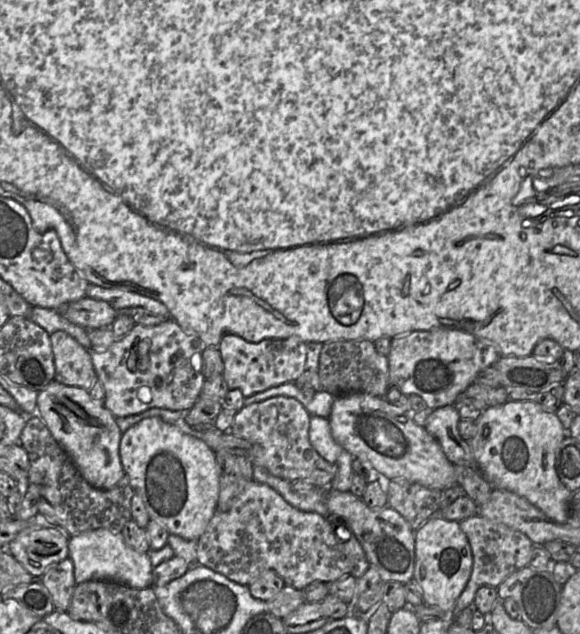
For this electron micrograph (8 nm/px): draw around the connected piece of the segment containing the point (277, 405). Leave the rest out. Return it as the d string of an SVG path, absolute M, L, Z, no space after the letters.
M277 396L237 411L228 432L252 444L249 460L253 466L260 466L289 482L305 481L315 487L329 488L338 469L324 460L310 444L310 416L297 400Z

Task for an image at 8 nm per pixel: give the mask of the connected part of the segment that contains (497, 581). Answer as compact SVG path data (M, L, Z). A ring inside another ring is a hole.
M480 515L466 518L459 523L472 550L473 566L466 587L453 607L454 618L461 610L474 604L476 592L482 586L497 588L509 575L528 566L534 548L531 539L523 532Z

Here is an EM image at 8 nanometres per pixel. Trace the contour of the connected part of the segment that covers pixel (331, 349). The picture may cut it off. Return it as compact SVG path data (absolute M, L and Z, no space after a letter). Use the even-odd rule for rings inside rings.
M338 340L323 343L318 375L323 391L333 396L365 393L383 398L389 389L389 364L385 355L377 352L369 340Z

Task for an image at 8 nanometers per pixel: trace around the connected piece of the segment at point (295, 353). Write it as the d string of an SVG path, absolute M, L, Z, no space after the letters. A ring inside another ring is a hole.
M226 334L217 348L224 364L222 376L229 390L241 391L244 398L281 384L294 383L305 371L306 344L300 338L248 342L237 335Z

